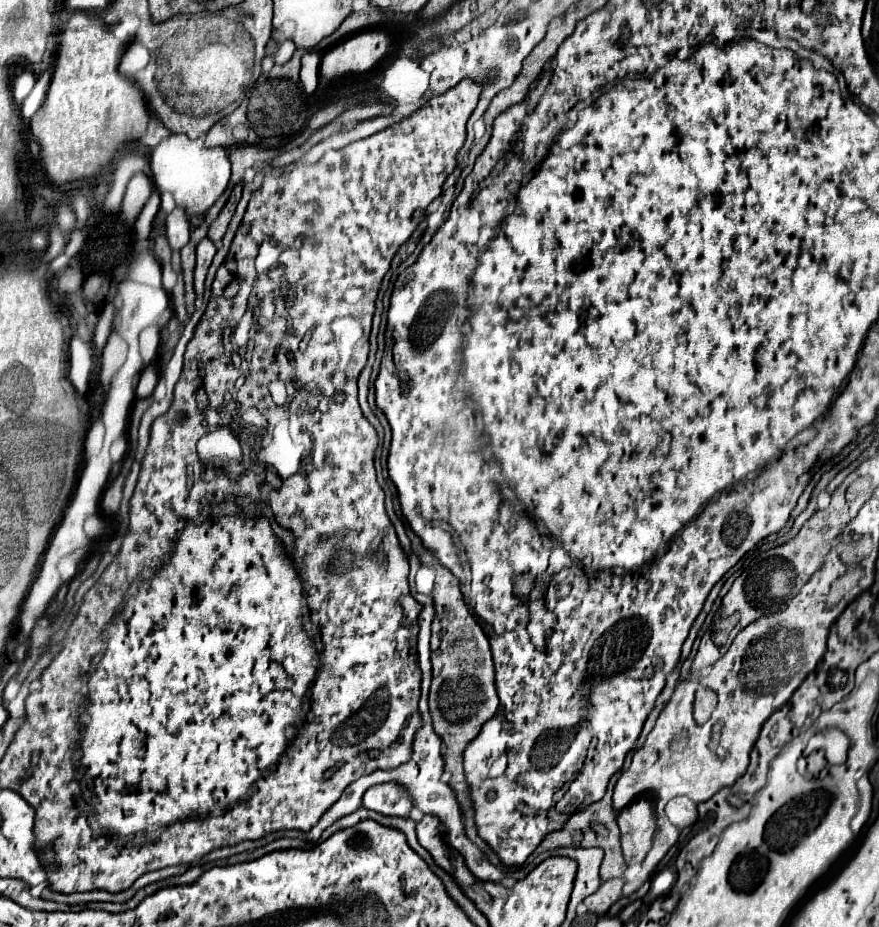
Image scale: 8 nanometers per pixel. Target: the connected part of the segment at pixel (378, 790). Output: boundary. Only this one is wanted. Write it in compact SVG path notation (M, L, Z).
M381 783L365 791L363 807L383 815L409 817L409 811L413 809L413 799L399 783Z

